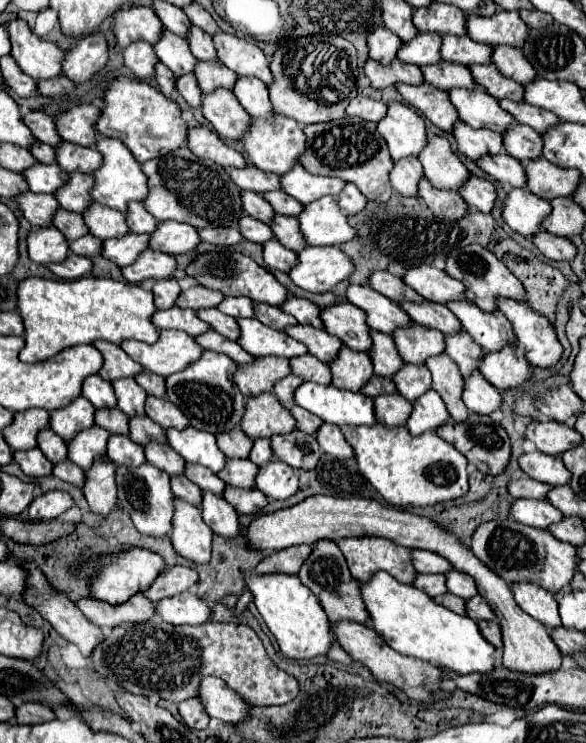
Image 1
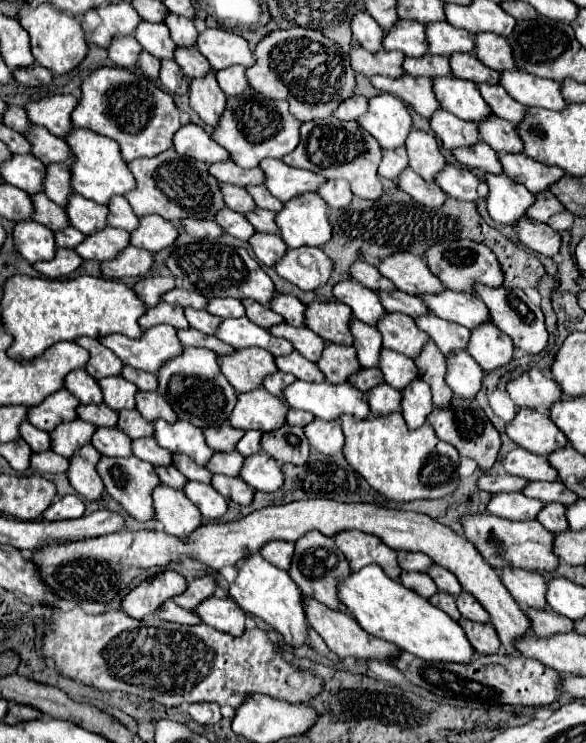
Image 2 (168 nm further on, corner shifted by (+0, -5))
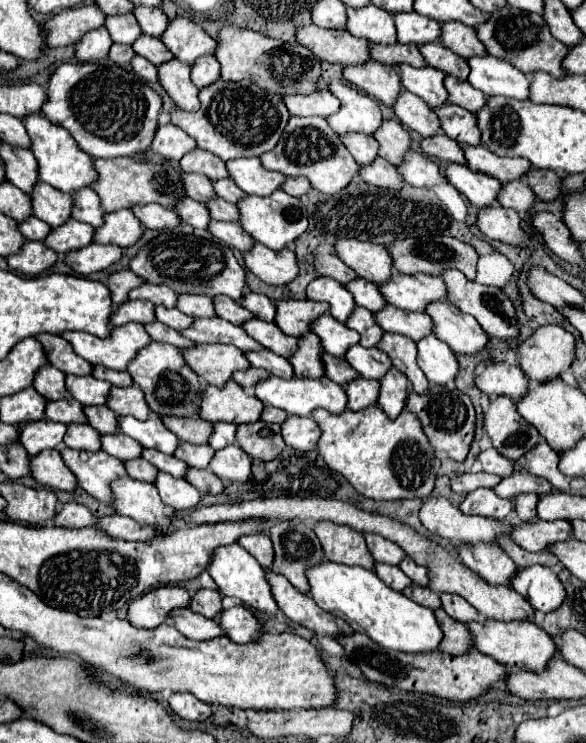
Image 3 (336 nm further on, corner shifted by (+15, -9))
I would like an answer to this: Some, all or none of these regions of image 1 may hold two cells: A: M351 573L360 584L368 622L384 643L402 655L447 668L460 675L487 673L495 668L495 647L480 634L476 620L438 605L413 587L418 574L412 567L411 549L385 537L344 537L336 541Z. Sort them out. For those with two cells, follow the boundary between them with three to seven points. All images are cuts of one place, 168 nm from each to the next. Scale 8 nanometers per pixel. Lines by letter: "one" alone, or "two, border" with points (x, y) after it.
A: two, border (359, 583), (364, 582), (377, 570), (386, 570), (400, 582), (411, 584)

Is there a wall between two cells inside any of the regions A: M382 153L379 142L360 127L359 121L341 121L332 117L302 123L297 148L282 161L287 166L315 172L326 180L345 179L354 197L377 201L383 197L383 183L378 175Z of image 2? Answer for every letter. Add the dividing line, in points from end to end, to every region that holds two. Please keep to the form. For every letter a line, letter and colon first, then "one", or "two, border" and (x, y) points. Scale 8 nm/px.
A: one

